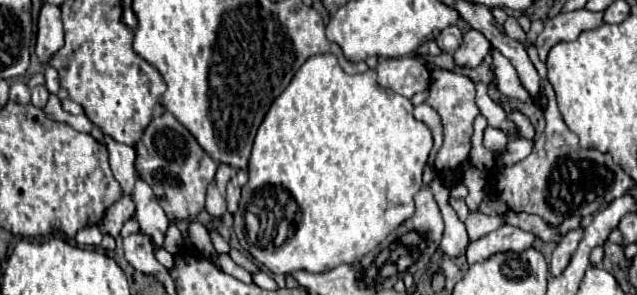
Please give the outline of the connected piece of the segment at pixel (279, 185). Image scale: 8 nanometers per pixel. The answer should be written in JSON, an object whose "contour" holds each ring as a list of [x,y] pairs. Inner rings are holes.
{"contour":[[[319,54],[311,56],[295,74],[287,90],[271,104],[271,110],[265,114],[257,136],[253,144],[253,152],[249,158],[249,182],[241,190],[241,204],[235,212],[235,234],[239,238],[239,244],[255,258],[255,262],[267,266],[273,274],[291,274],[295,270],[307,270],[307,272],[327,272],[331,268],[337,268],[341,264],[353,264],[373,248],[381,244],[385,236],[389,236],[401,222],[413,216],[415,204],[413,196],[423,186],[423,166],[429,158],[429,152],[433,148],[433,134],[429,128],[413,118],[413,104],[403,98],[401,94],[395,94],[393,90],[383,90],[377,84],[375,70],[367,70],[363,74],[345,74],[339,66],[337,58],[333,54]]]}

